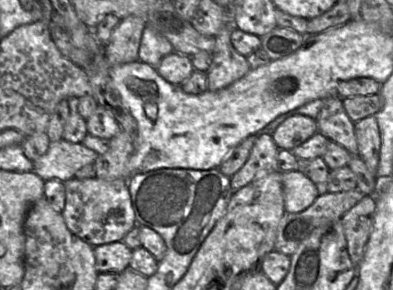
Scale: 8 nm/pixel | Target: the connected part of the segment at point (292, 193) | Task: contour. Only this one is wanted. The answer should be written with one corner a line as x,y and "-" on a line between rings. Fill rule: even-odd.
297,170
283,172
282,184
284,207
287,213
302,212
319,196
312,180

